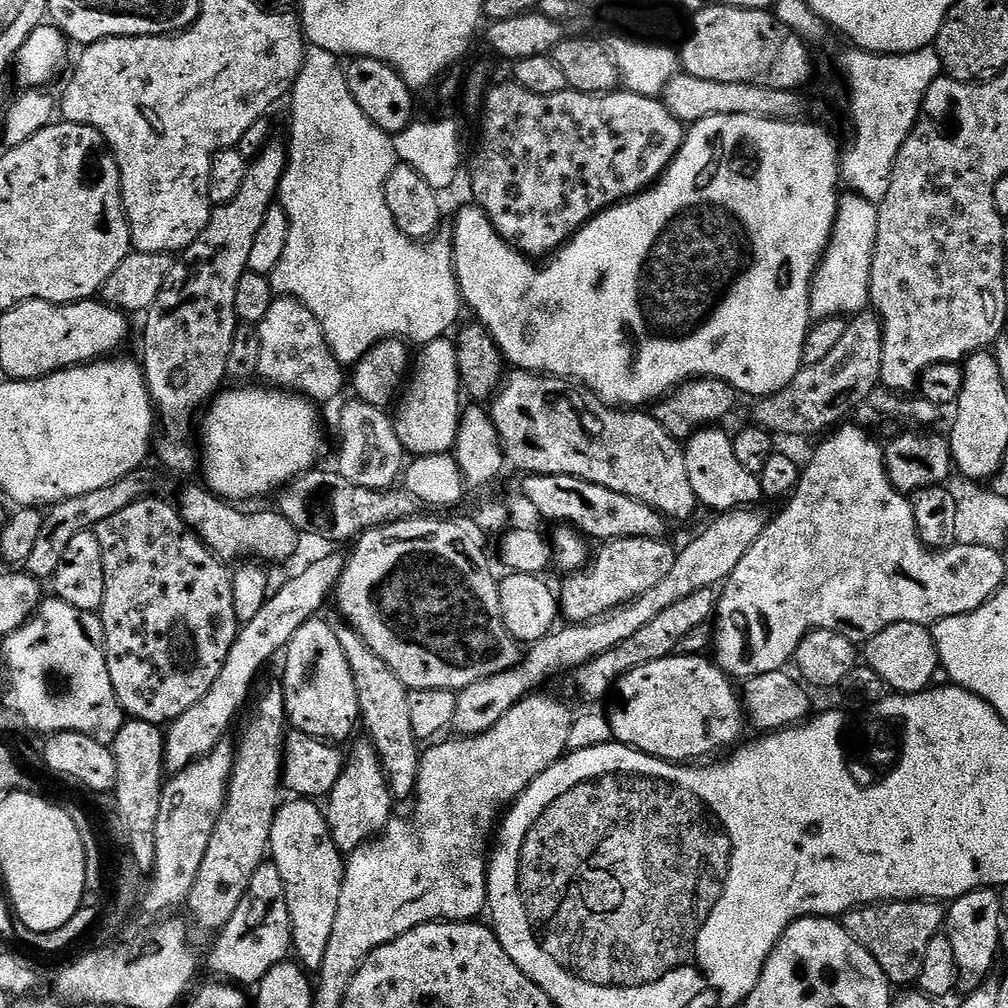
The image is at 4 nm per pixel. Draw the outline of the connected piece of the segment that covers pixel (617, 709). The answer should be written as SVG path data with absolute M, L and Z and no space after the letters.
M673 654L646 662L616 682L612 709L606 712L613 741L673 762L700 762L711 752L731 749L746 729L742 696L732 684L733 677L707 655Z

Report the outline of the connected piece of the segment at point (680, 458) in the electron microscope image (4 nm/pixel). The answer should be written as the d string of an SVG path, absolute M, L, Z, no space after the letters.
M512 370L507 373L506 379L501 383L497 393L490 401L490 415L494 422L494 430L498 430L500 445L504 448L504 459L520 471L520 474L534 476L573 476L582 478L586 482L594 482L598 486L606 486L606 490L614 490L618 494L626 494L646 506L650 506L661 516L672 520L688 520L698 509L698 501L693 488L690 487L690 478L686 474L686 458L681 441L675 440L659 422L655 415L644 410L625 410L610 404L605 404L596 393L591 392L584 384L577 384L574 380L565 380L563 376L546 376L538 372L522 372Z

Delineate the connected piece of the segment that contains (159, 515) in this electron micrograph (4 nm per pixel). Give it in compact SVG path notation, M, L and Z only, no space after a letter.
M149 498L139 500L126 510L121 510L119 514L114 514L114 518L106 518L106 522L98 522L95 528L98 546L102 546L102 566L106 574L106 594L102 598L102 606L99 610L99 618L104 624L104 653L106 662L110 670L110 682L114 686L114 694L118 698L121 708L131 719L141 720L167 726L173 720L177 720L194 702L199 702L206 698L210 686L214 686L214 678L222 674L222 666L226 662L226 654L230 654L230 646L234 642L238 631L238 621L234 612L234 594L232 593L232 576L224 568L225 561L216 557L209 548L203 544L197 536L186 526L186 522L180 516L179 507L175 503L167 504L164 498Z

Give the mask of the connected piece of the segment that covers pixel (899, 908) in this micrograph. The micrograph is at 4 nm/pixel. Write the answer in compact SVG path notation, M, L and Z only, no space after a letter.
M890 900L882 904L865 904L845 912L844 929L857 940L882 966L889 984L912 986L922 974L926 949L935 936L941 935L946 912L939 903L930 900Z

